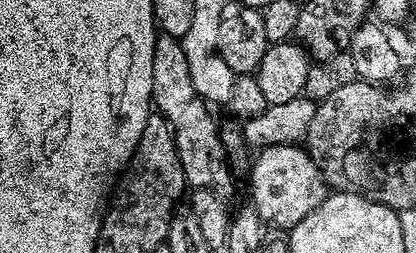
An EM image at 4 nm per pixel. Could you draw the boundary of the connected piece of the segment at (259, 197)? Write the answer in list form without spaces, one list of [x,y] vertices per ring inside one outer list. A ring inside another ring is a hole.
[[[299,144],[276,145],[261,148],[255,155],[248,189],[252,192],[251,208],[265,226],[291,231],[314,207],[321,205],[330,192],[322,171],[314,163],[307,148]]]

